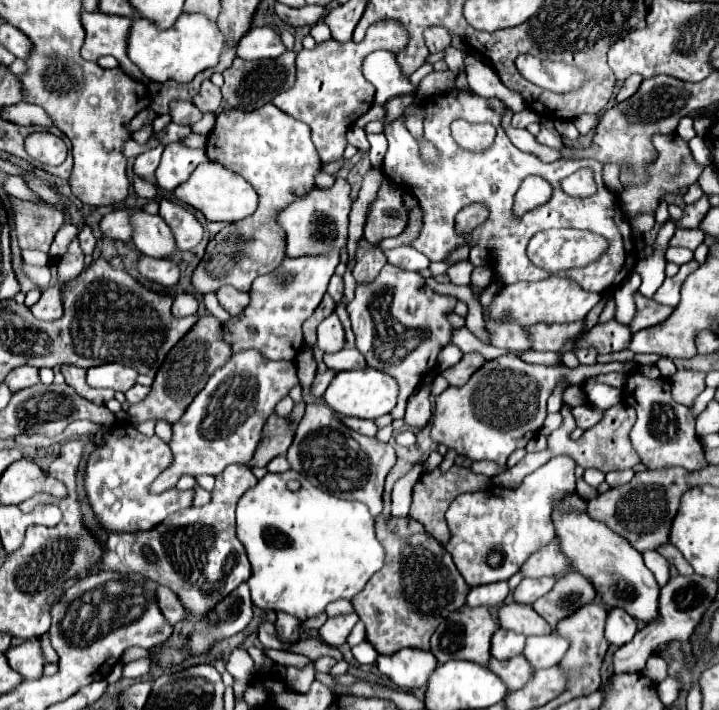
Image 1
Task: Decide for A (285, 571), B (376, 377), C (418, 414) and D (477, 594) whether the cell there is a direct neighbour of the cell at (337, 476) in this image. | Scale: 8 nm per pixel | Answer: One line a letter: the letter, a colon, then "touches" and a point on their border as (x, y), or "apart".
A: touches (332, 494)
B: touches (330, 408)
C: apart
D: apart

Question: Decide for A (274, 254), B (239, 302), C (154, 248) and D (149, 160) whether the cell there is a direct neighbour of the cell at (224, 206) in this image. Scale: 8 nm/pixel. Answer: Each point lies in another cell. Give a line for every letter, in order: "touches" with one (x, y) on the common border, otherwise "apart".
A: touches (245, 180)
B: apart
C: apart
D: apart

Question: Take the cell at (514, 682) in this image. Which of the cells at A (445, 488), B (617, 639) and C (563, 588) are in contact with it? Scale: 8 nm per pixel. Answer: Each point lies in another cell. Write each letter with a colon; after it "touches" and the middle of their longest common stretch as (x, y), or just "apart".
A: apart
B: apart
C: apart

